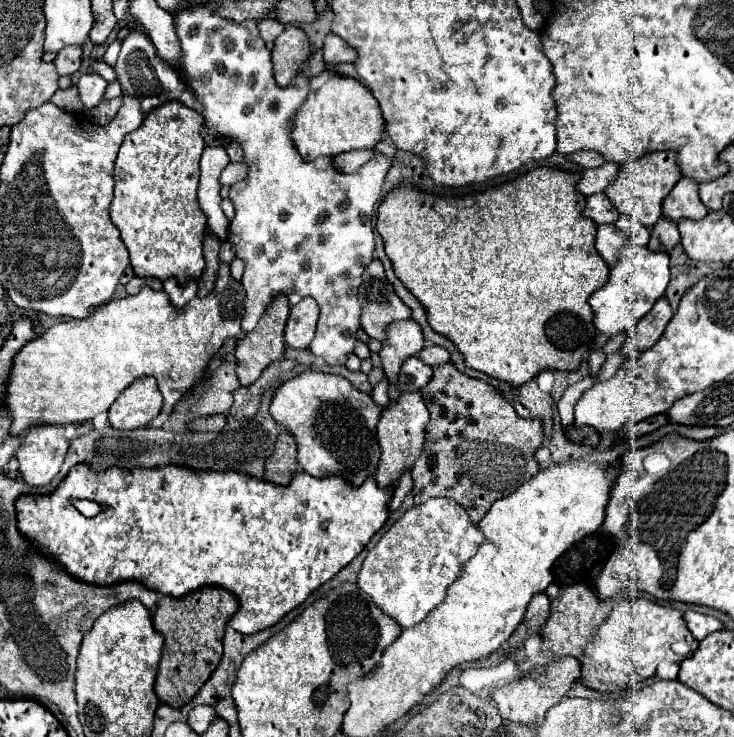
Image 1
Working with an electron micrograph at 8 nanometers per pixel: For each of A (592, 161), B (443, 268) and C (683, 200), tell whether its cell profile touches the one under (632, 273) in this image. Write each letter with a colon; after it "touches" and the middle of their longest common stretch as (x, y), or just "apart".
A: apart
B: touches (591, 306)
C: apart

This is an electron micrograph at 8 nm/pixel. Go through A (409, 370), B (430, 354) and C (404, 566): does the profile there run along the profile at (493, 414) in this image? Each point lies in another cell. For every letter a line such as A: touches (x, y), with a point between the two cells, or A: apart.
A: touches (429, 380)
B: touches (441, 364)
C: touches (455, 501)

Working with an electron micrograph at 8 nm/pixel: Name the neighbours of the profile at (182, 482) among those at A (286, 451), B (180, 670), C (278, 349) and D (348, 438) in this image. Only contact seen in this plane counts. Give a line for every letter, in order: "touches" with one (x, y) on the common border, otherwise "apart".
A: touches (281, 485)
B: touches (210, 585)
C: apart
D: touches (338, 476)

